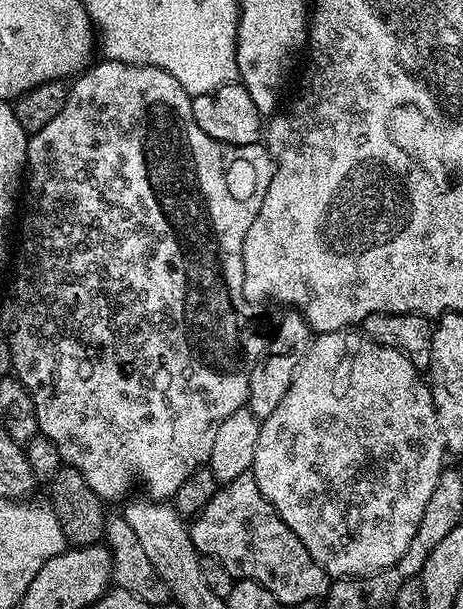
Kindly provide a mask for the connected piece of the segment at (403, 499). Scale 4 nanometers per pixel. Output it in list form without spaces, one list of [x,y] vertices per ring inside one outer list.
[[[349,328],[347,330],[335,330],[329,334],[316,334],[313,337],[311,348],[308,349],[308,354],[296,368],[296,375],[290,384],[290,392],[286,392],[286,397],[283,398],[282,404],[278,404],[278,409],[270,412],[270,416],[261,421],[260,431],[258,432],[258,448],[254,448],[254,464],[250,473],[254,476],[254,480],[258,484],[262,496],[266,496],[266,500],[270,500],[270,504],[278,512],[278,516],[282,516],[282,520],[290,528],[290,532],[294,532],[294,536],[298,536],[298,540],[302,540],[302,544],[306,544],[306,552],[310,552],[310,556],[314,556],[317,564],[333,579],[362,578],[370,574],[376,574],[379,570],[389,570],[395,562],[402,560],[406,548],[410,548],[410,540],[414,540],[414,532],[418,532],[418,524],[422,524],[422,512],[426,512],[426,503],[430,500],[430,496],[434,496],[434,484],[438,484],[440,474],[446,468],[446,462],[444,462],[446,447],[444,445],[444,433],[438,424],[436,405],[432,399],[432,387],[425,379],[423,382],[420,378],[423,378],[421,371],[417,370],[416,365],[401,350],[395,350],[389,346],[378,344],[359,329]]]

